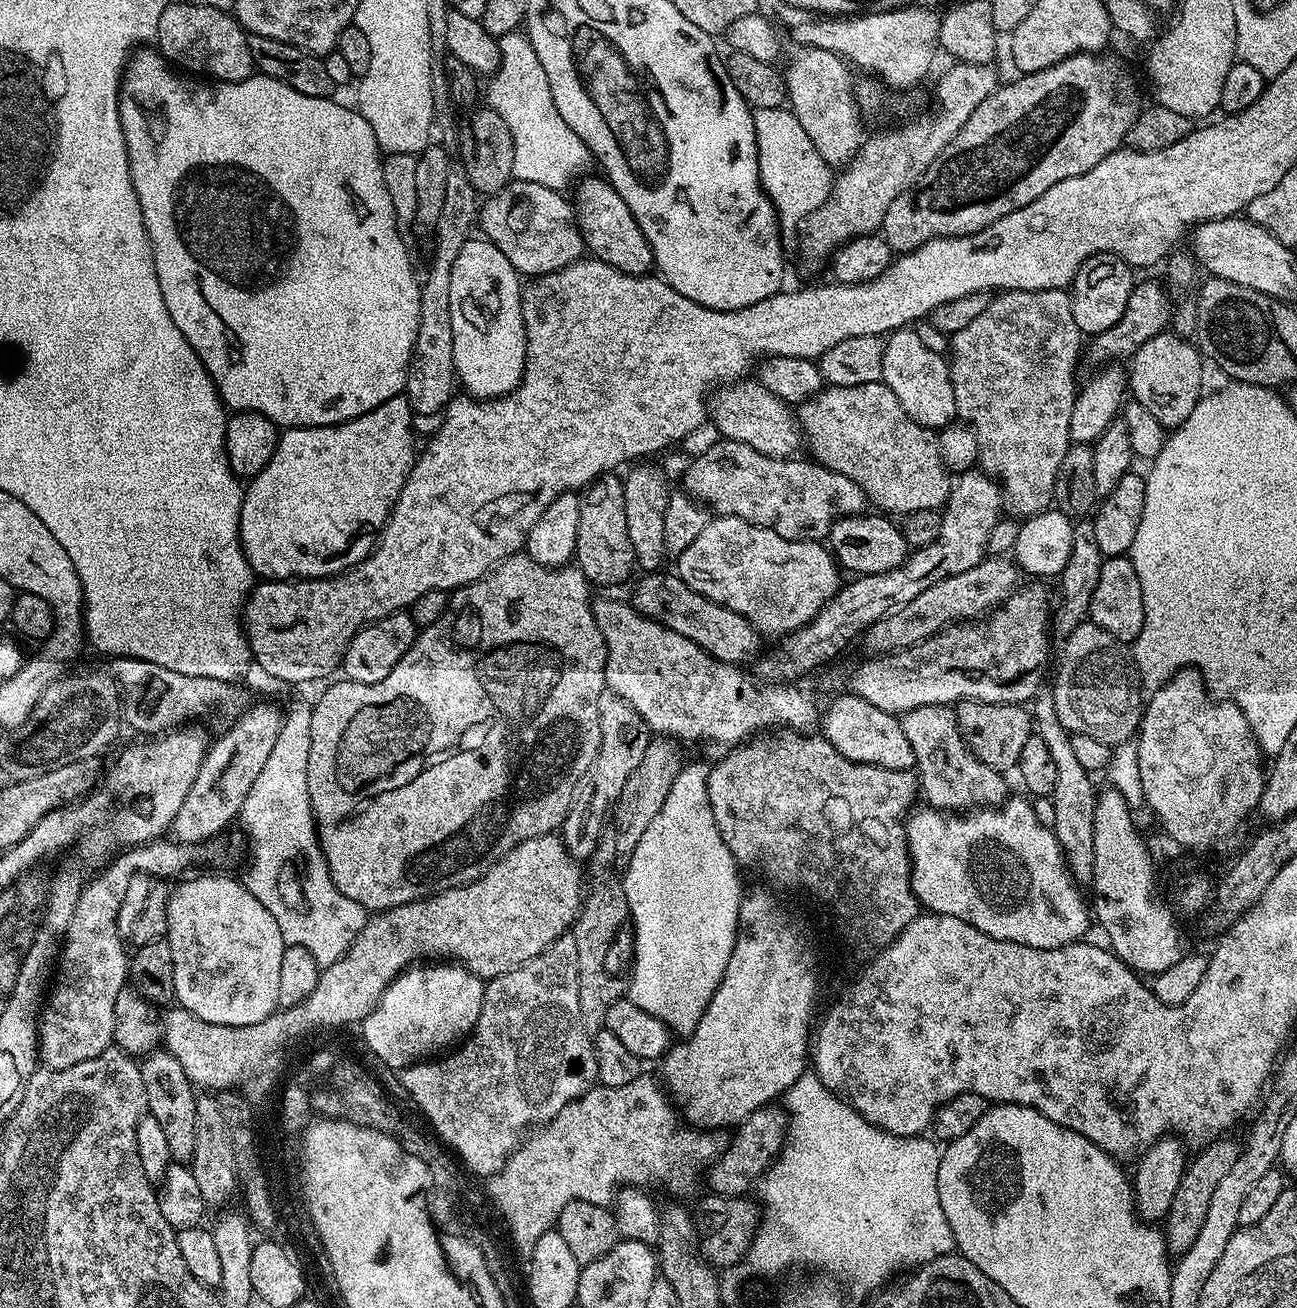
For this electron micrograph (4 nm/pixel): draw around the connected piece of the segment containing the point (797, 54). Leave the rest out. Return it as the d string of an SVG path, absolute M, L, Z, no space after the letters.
M796 44L793 52L788 56L788 68L784 72L784 84L788 87L787 103L791 112L802 122L802 130L810 134L810 142L814 142L814 150L822 154L822 158L829 166L844 166L860 150L860 145L866 139L866 131L860 125L861 109L856 102L854 79L848 71L849 65L841 56L830 50L822 50L818 46Z

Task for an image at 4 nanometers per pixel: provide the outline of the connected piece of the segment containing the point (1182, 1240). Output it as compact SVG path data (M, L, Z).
M1223 1136L1206 1144L1198 1156L1187 1161L1182 1182L1178 1182L1178 1191L1174 1194L1174 1202L1170 1202L1170 1210L1162 1221L1164 1240L1168 1243L1168 1251L1173 1257L1179 1258L1194 1246L1194 1238L1198 1238L1198 1230L1202 1230L1202 1222L1206 1222L1206 1210L1210 1206L1210 1197L1222 1183L1222 1177L1239 1160L1241 1145L1232 1140L1233 1137Z

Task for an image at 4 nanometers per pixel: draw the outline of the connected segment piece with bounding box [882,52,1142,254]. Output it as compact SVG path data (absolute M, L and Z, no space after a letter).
M1080 52L1046 70L1025 72L1009 84L1001 83L982 102L978 110L966 118L966 126L938 154L936 161L916 183L911 192L898 194L886 210L882 235L893 250L903 254L943 236L969 236L1022 206L1030 206L1034 198L1042 198L1050 186L1058 186L1066 178L1086 174L1102 158L1117 151L1142 111L1140 92L1132 72L1116 56Z

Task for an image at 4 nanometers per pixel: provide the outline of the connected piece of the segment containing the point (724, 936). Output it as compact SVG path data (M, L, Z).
M688 764L681 767L678 778L674 778L674 786L670 786L670 794L666 794L666 802L662 802L662 810L654 817L654 822L646 826L646 834L642 834L642 842L638 842L638 850L626 861L625 872L622 872L622 883L626 890L626 902L628 903L628 915L630 917L631 927L634 929L634 953L636 960L630 964L630 979L628 980L627 999L634 1002L646 1014L654 1014L662 1023L667 1024L673 1033L691 1034L698 1026L710 998L716 992L717 986L722 982L726 966L730 962L730 954L734 950L736 933L740 926L740 901L742 891L740 892L740 875L741 869L738 867L736 860L730 854L726 842L722 842L722 834L714 822L714 810L710 810L710 794L708 793L708 770L709 765L705 764Z

